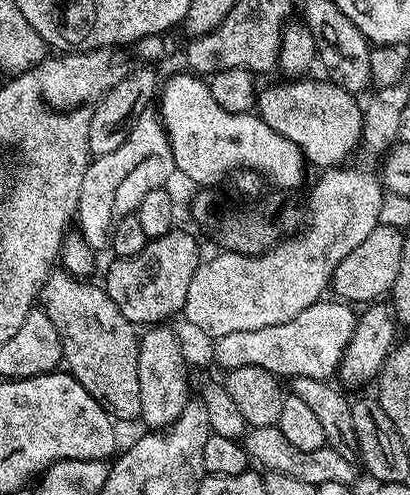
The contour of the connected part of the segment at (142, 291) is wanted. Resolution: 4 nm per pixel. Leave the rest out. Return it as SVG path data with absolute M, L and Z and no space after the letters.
M180 227L172 232L154 237L138 255L113 260L108 274L102 280L102 288L114 299L114 307L135 327L155 327L167 322L181 312L186 303L187 287L201 265L200 245Z

